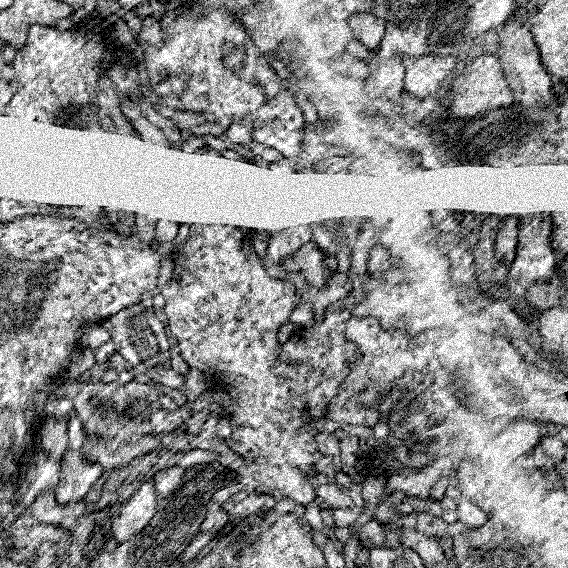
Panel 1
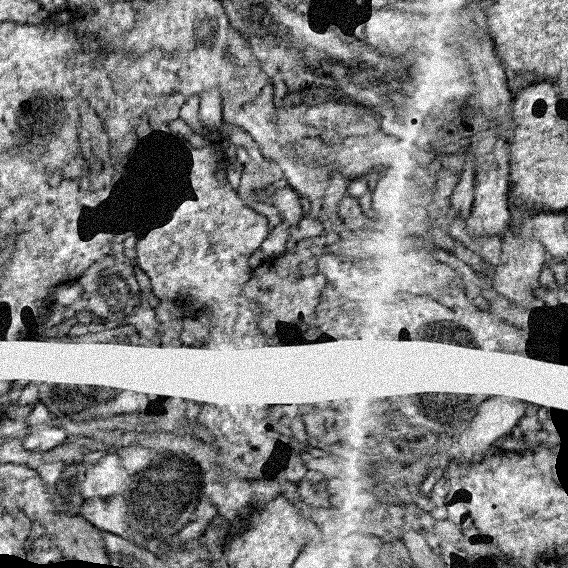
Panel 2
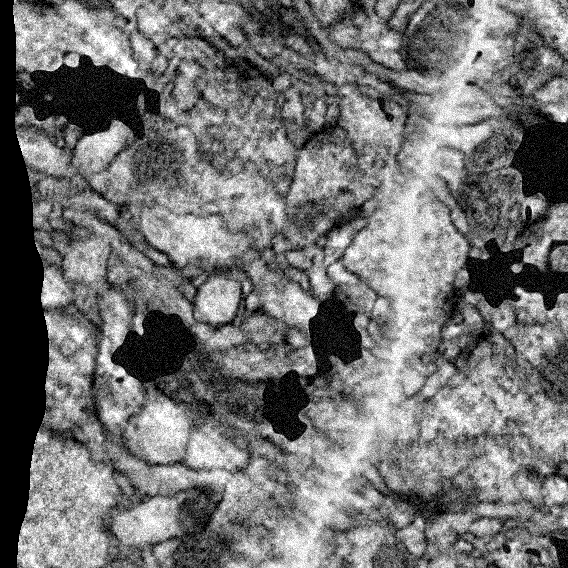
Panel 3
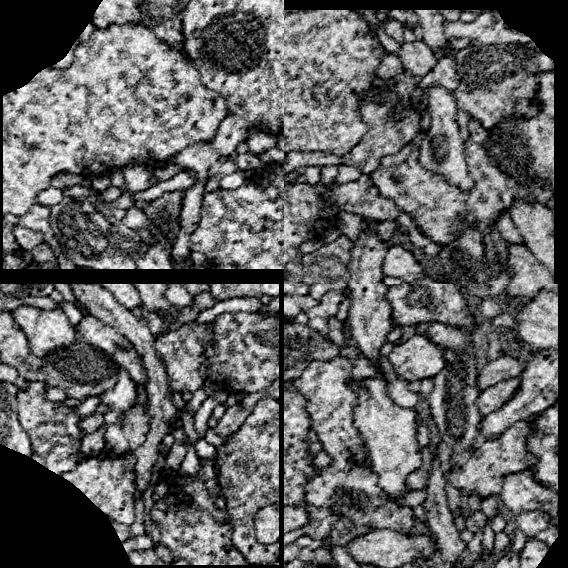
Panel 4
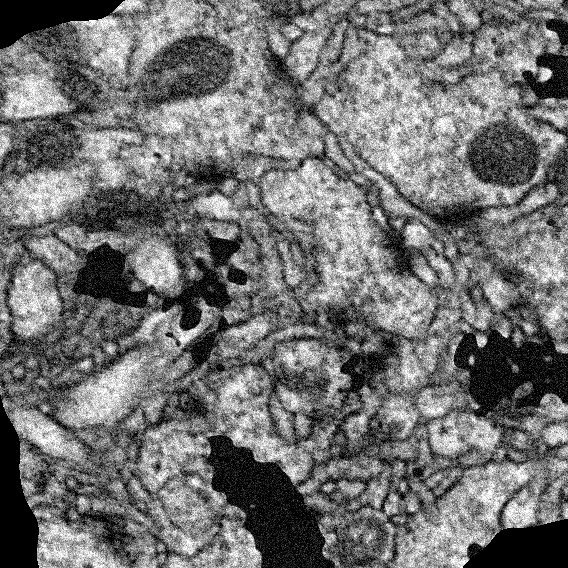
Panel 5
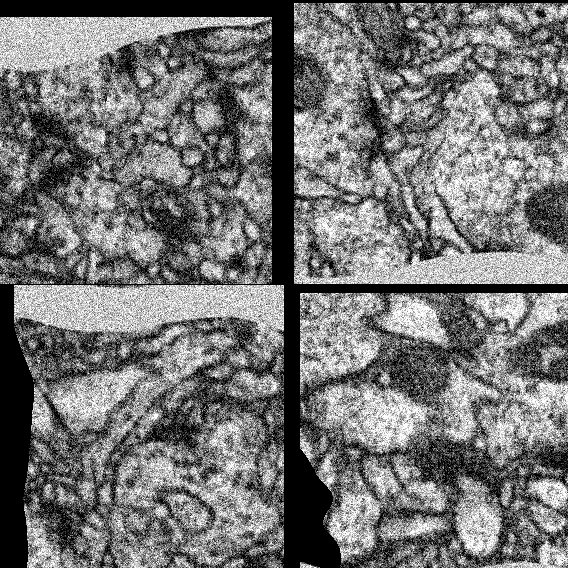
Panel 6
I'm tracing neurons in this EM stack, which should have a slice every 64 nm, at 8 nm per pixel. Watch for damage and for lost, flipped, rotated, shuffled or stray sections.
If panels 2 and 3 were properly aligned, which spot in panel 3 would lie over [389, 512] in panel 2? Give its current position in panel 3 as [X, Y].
[211, 28]

